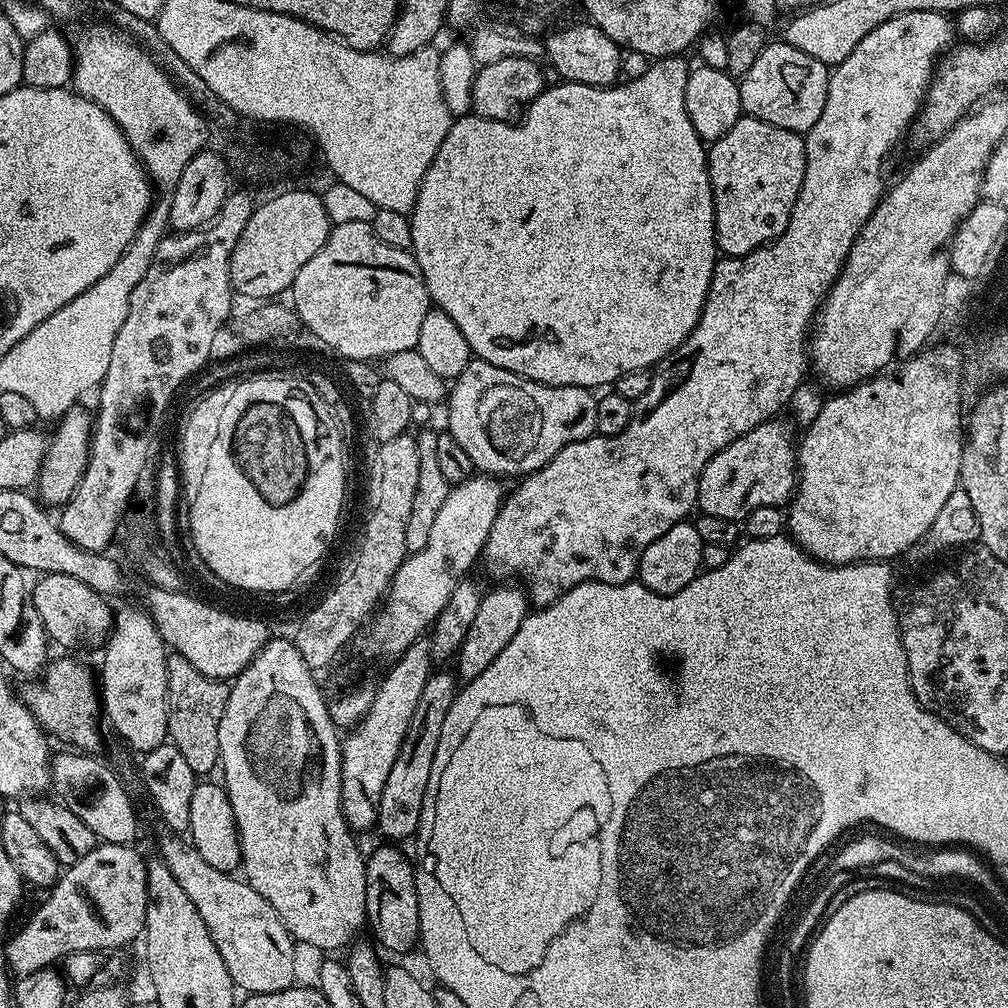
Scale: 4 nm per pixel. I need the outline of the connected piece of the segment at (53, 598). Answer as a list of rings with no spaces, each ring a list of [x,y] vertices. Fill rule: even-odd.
[[[50,572],[39,577],[36,585],[34,583],[30,588],[30,599],[33,602],[34,609],[37,610],[39,618],[42,620],[42,626],[45,628],[45,634],[49,641],[60,644],[76,644],[79,640],[100,640],[111,633],[114,623],[113,609],[108,609],[109,601],[105,597],[99,596],[86,582],[82,582],[73,576],[67,576],[61,572]]]

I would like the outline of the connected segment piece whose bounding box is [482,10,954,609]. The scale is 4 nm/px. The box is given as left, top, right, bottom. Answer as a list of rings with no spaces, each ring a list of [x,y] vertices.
[[[914,10],[913,12],[907,12],[906,14],[898,14],[894,18],[890,18],[886,22],[882,22],[882,26],[878,26],[874,30],[870,30],[870,34],[866,34],[866,38],[862,38],[862,42],[858,42],[858,46],[854,46],[854,50],[850,50],[848,57],[845,58],[841,64],[835,65],[835,67],[831,69],[828,77],[826,106],[822,106],[822,114],[818,114],[818,122],[814,122],[814,126],[804,136],[804,149],[806,150],[806,174],[804,175],[804,181],[802,182],[802,190],[794,202],[794,210],[790,214],[790,222],[786,226],[786,230],[780,237],[778,237],[777,240],[773,240],[772,243],[766,244],[762,248],[755,248],[755,250],[750,254],[746,254],[745,256],[724,256],[723,258],[717,259],[716,269],[714,270],[712,281],[710,282],[710,290],[706,294],[704,309],[698,318],[698,322],[694,326],[694,330],[682,343],[679,344],[678,347],[675,348],[674,351],[672,351],[671,354],[666,357],[666,359],[664,359],[662,366],[657,367],[655,371],[652,372],[650,390],[646,390],[646,394],[642,394],[642,398],[638,398],[636,401],[634,401],[632,406],[632,421],[628,423],[626,430],[622,430],[622,434],[618,434],[617,436],[602,436],[597,434],[595,436],[591,436],[591,438],[588,440],[579,440],[570,446],[566,446],[544,468],[539,468],[537,472],[533,472],[531,476],[523,477],[523,479],[519,481],[520,488],[514,489],[513,492],[511,489],[511,491],[505,495],[504,501],[500,504],[498,514],[494,518],[494,526],[490,526],[490,534],[486,538],[486,542],[484,543],[484,551],[482,553],[482,565],[484,564],[485,570],[488,571],[494,579],[496,579],[494,581],[508,582],[513,578],[516,578],[512,576],[524,576],[524,581],[522,581],[522,584],[526,589],[526,595],[529,601],[531,601],[531,603],[535,605],[537,609],[542,609],[548,604],[554,603],[558,597],[566,595],[571,588],[578,586],[579,584],[586,584],[589,582],[595,582],[597,584],[629,583],[629,581],[631,581],[633,577],[635,577],[640,571],[640,559],[646,550],[646,546],[650,546],[650,542],[654,542],[658,538],[662,538],[662,534],[666,534],[666,530],[670,530],[670,526],[687,521],[689,519],[688,511],[690,511],[691,508],[695,509],[697,507],[698,501],[696,495],[698,494],[698,486],[700,485],[700,475],[706,466],[706,462],[710,462],[710,458],[714,458],[714,454],[718,454],[726,446],[730,446],[730,442],[734,442],[738,438],[742,438],[742,434],[746,434],[750,430],[754,430],[754,426],[769,423],[769,421],[775,417],[772,415],[774,415],[779,408],[781,408],[781,410],[787,409],[788,400],[791,398],[791,395],[794,394],[794,390],[797,390],[801,384],[805,383],[806,380],[806,376],[804,376],[804,368],[806,372],[806,369],[810,364],[810,348],[806,341],[810,336],[810,325],[813,323],[816,309],[819,308],[821,302],[824,301],[824,297],[827,296],[828,289],[832,287],[832,283],[834,283],[834,281],[840,277],[840,270],[843,268],[846,258],[850,254],[850,250],[854,246],[854,242],[862,230],[862,226],[870,218],[870,214],[874,214],[874,210],[878,205],[880,205],[881,199],[885,195],[886,183],[884,184],[884,171],[886,171],[888,168],[888,155],[890,155],[891,152],[899,146],[900,139],[902,139],[903,136],[908,132],[908,127],[910,127],[911,124],[913,127],[914,121],[917,119],[917,117],[919,117],[920,109],[923,108],[928,94],[928,86],[932,82],[932,77],[934,75],[934,69],[938,63],[938,58],[943,56],[945,52],[949,51],[950,45],[953,43],[952,36],[954,37],[954,24],[953,21],[949,19],[947,15],[945,15],[945,13],[931,12],[930,10]]]

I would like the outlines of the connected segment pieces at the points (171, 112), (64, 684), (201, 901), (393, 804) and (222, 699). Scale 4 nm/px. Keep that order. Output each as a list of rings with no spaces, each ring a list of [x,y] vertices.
[[[107,27],[88,28],[74,40],[72,84],[75,91],[102,106],[114,118],[144,165],[148,179],[159,191],[161,188],[164,194],[171,193],[190,158],[205,151],[209,121],[141,45],[115,27]]]
[[[72,658],[53,659],[43,671],[40,682],[28,684],[22,691],[22,699],[30,714],[39,722],[41,728],[49,737],[61,740],[61,745],[71,746],[84,754],[99,753],[100,748],[100,720],[102,724],[102,696],[98,691],[98,682],[88,667]]]
[[[167,834],[160,840],[159,859],[170,866],[170,874],[182,886],[186,898],[194,902],[198,914],[202,914],[202,922],[206,922],[206,930],[210,930],[210,938],[214,938],[214,946],[218,946],[218,954],[222,954],[222,962],[226,962],[226,970],[230,970],[230,978],[237,989],[245,993],[277,992],[283,988],[293,987],[296,976],[296,952],[292,935],[286,930],[284,923],[276,916],[274,906],[249,886],[247,880],[237,878],[231,872],[214,870],[202,859],[202,854],[192,847],[187,839],[176,834]]]
[[[439,670],[433,671],[428,677],[426,686],[422,686],[422,695],[418,697],[418,706],[414,710],[414,714],[410,714],[410,726],[406,726],[406,738],[402,738],[402,746],[398,750],[398,758],[394,758],[394,767],[390,770],[390,775],[386,778],[386,786],[382,786],[382,798],[378,802],[378,810],[376,811],[376,822],[375,827],[380,828],[380,832],[384,835],[383,839],[388,842],[404,842],[407,838],[415,837],[419,827],[420,819],[422,818],[422,806],[424,805],[424,799],[426,798],[426,786],[430,786],[430,770],[434,766],[434,754],[438,750],[438,738],[442,738],[442,722],[446,722],[446,714],[450,710],[450,706],[454,702],[456,693],[458,691],[458,680],[451,671],[439,672]]]
[[[172,654],[166,662],[168,683],[168,740],[182,754],[197,777],[204,778],[207,772],[217,771],[220,763],[218,722],[222,722],[222,710],[226,710],[229,685],[222,680],[206,678],[186,658]]]

